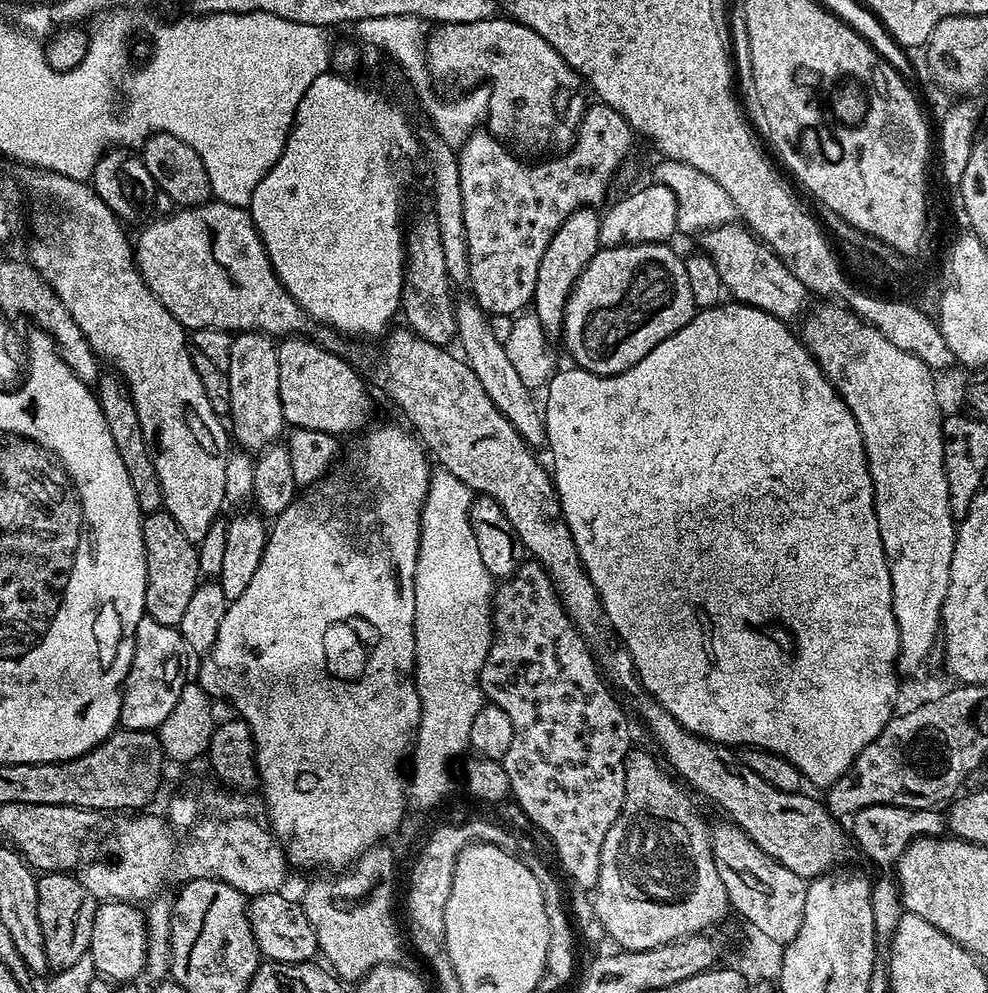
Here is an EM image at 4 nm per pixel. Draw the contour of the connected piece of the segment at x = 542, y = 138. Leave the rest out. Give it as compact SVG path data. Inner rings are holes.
M511 18L496 19L453 24L447 30L440 30L436 36L436 53L428 56L428 71L436 78L452 76L452 80L439 81L439 91L444 94L463 94L487 82L492 93L491 111L508 112L512 108L512 125L508 128L506 144L513 153L528 158L567 153L576 142L576 133L580 131L586 111L586 85L583 78L564 61L558 50L554 50L554 46L550 46L550 42L546 42L546 38L542 38L542 34Z

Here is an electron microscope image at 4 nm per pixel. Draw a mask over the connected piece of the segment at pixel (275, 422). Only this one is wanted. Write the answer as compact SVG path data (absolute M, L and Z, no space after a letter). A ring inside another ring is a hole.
M249 330L233 335L226 369L230 386L230 432L241 449L260 454L286 432L282 398L278 394L277 341L267 332Z

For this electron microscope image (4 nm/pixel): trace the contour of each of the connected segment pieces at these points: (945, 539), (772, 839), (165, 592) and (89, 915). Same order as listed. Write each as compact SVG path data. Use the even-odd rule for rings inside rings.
M836 306L829 312L824 312L820 316L820 321L816 324L816 341L808 344L808 353L820 364L821 370L826 374L826 378L834 386L834 390L846 402L850 414L858 422L858 430L864 436L864 449L868 459L868 469L872 475L872 489L874 490L874 506L876 507L876 517L878 518L878 534L882 534L882 546L886 550L886 562L890 566L890 582L892 583L892 601L894 602L894 618L898 622L898 638L900 639L900 653L896 659L896 667L899 675L916 676L928 664L928 655L932 652L932 647L937 647L938 637L942 632L942 606L946 602L946 594L952 583L950 582L950 562L954 558L954 542L956 541L957 521L950 510L950 498L948 497L948 487L946 486L946 470L944 469L944 425L942 415L938 408L937 399L934 398L935 375L933 369L922 362L914 353L900 350L890 342L874 326L870 326L865 320L861 320L851 308L847 306Z
M644 698L640 712L645 716L649 734L660 743L663 759L672 766L671 771L685 785L700 788L706 799L713 800L727 819L739 826L763 852L770 854L770 858L782 862L786 870L794 870L794 874L811 882L845 863L850 836L845 825L843 828L840 825L843 823L828 811L827 803L820 801L819 804L804 792L774 790L774 786L762 782L754 770L746 770L746 766L734 758L731 747L695 736L656 700Z
M161 510L143 517L143 548L147 560L145 613L163 625L179 627L187 603L200 583L197 545L186 538L172 515Z
M45 872L37 879L38 922L42 922L42 938L46 942L46 958L49 969L61 972L78 958L88 955L90 934L94 930L94 914L98 901L86 886L67 872Z

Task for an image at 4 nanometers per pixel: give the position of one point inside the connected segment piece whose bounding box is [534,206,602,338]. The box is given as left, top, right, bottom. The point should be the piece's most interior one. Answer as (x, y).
(578, 239)

